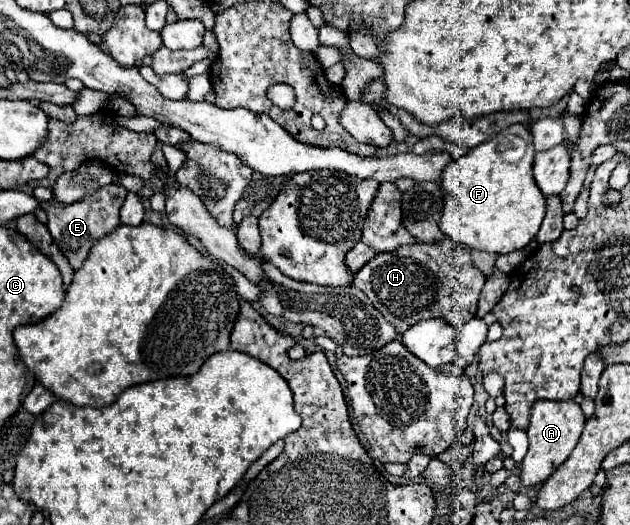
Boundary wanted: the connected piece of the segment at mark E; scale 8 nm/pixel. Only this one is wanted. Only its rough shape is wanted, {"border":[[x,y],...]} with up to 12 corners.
{"border":[[122,185],[72,205],[42,205],[48,229],[80,269],[90,247],[120,225]]}

